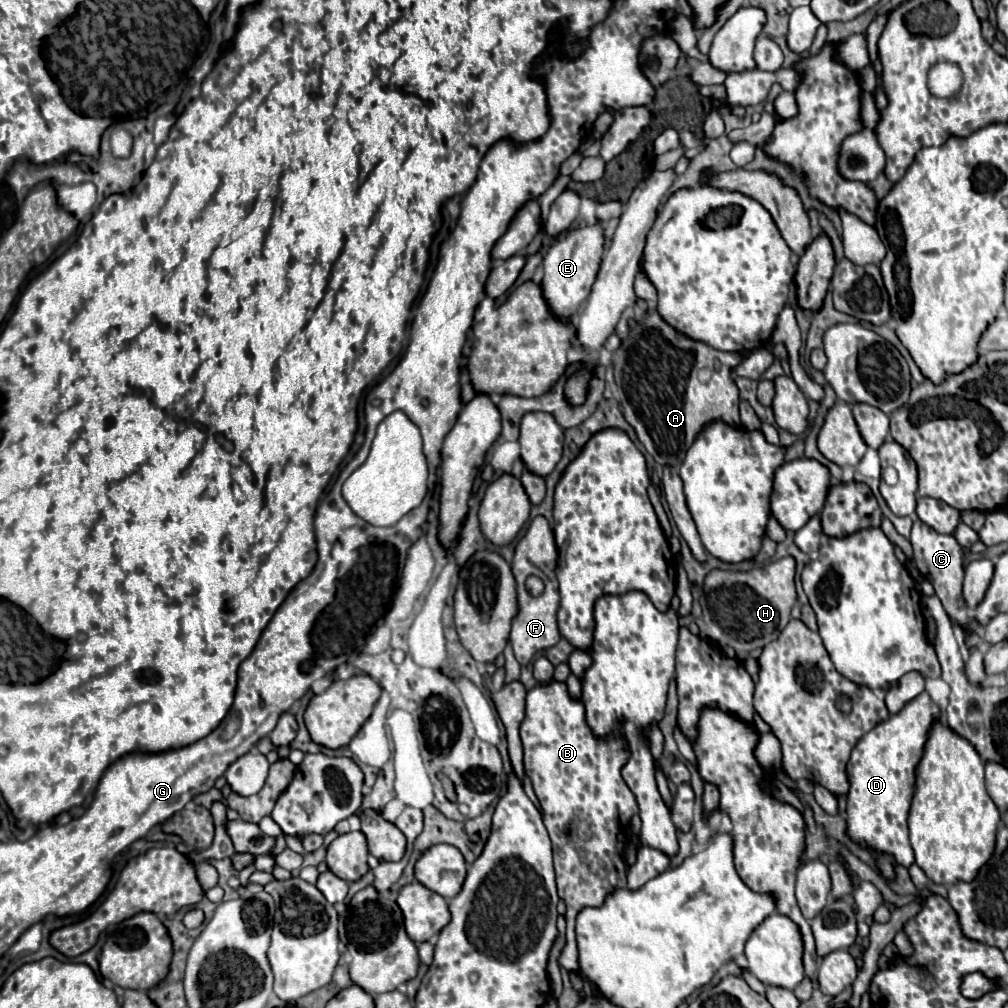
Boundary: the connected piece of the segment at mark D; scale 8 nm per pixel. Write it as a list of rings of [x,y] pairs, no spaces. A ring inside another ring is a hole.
[[[928,692],[910,700],[898,714],[880,722],[864,734],[848,762],[848,832],[862,846],[894,854],[896,862],[910,868],[914,852],[908,840],[908,814],[916,786],[916,768],[924,756],[924,744],[930,728],[940,720],[940,706]],[[934,704],[934,706],[932,706]]]

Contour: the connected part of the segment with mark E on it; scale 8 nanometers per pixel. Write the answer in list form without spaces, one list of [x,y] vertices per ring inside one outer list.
[[[594,222],[592,226],[576,228],[564,234],[564,238],[556,240],[554,246],[544,256],[544,278],[542,278],[542,292],[548,300],[550,310],[558,318],[570,318],[578,312],[584,298],[590,294],[592,284],[596,280],[596,272],[600,268],[604,254],[604,226],[602,222]]]

